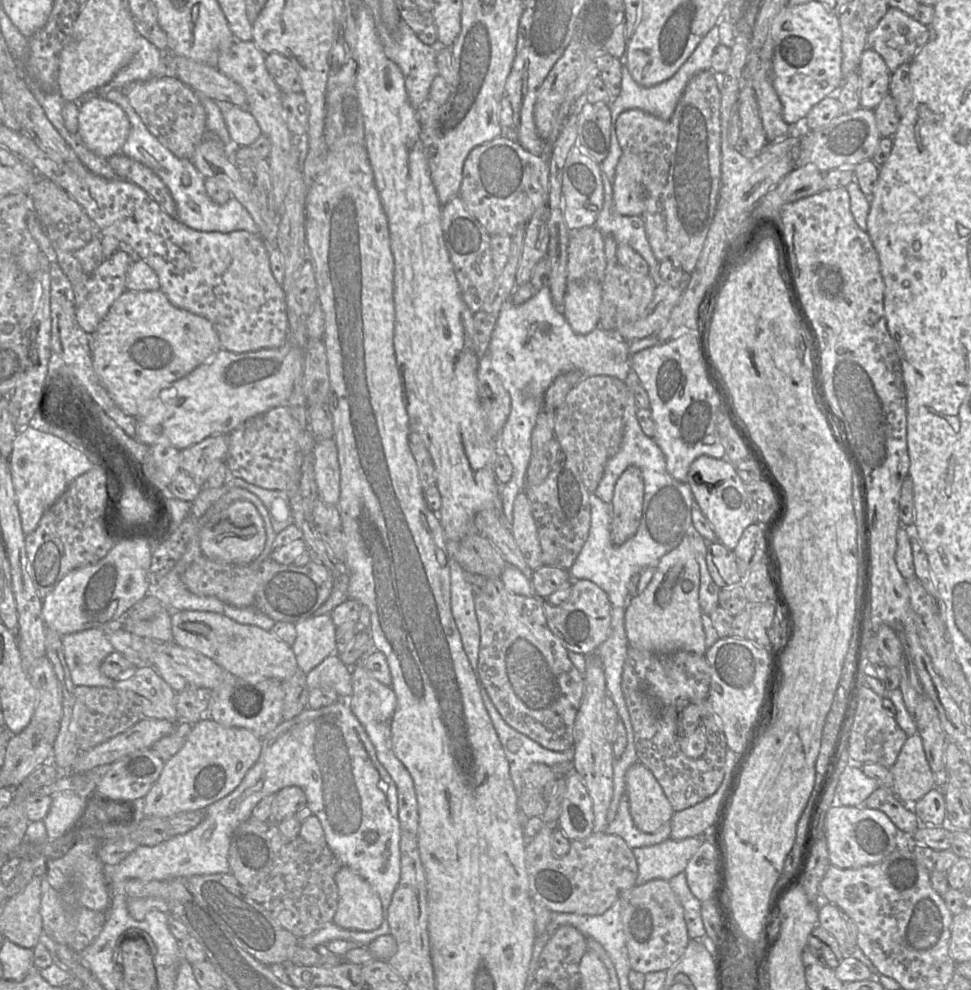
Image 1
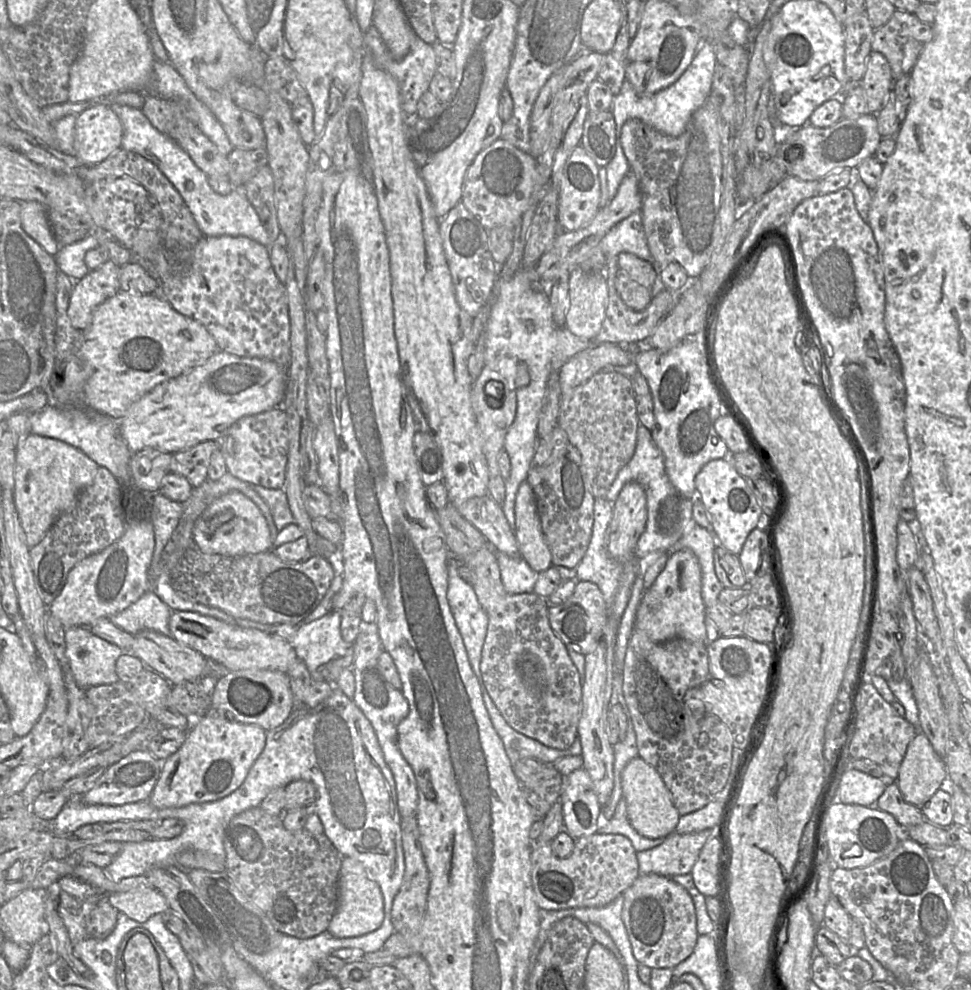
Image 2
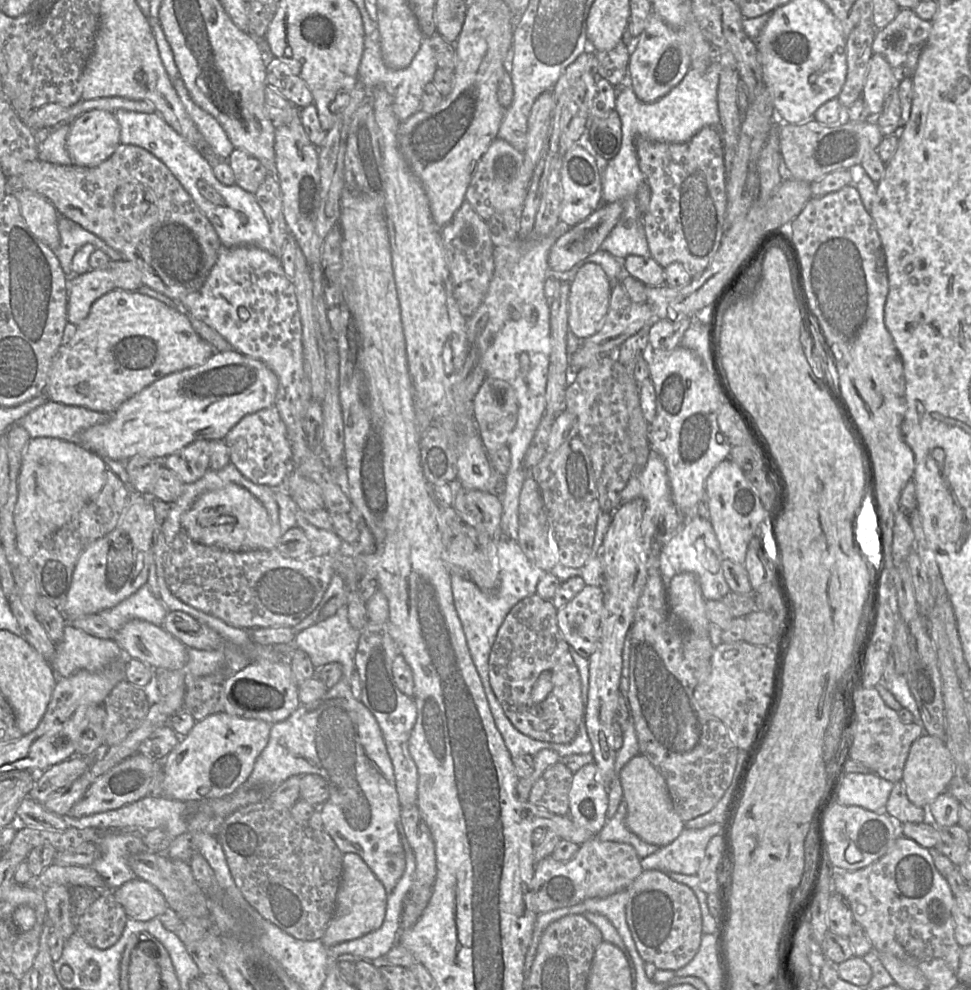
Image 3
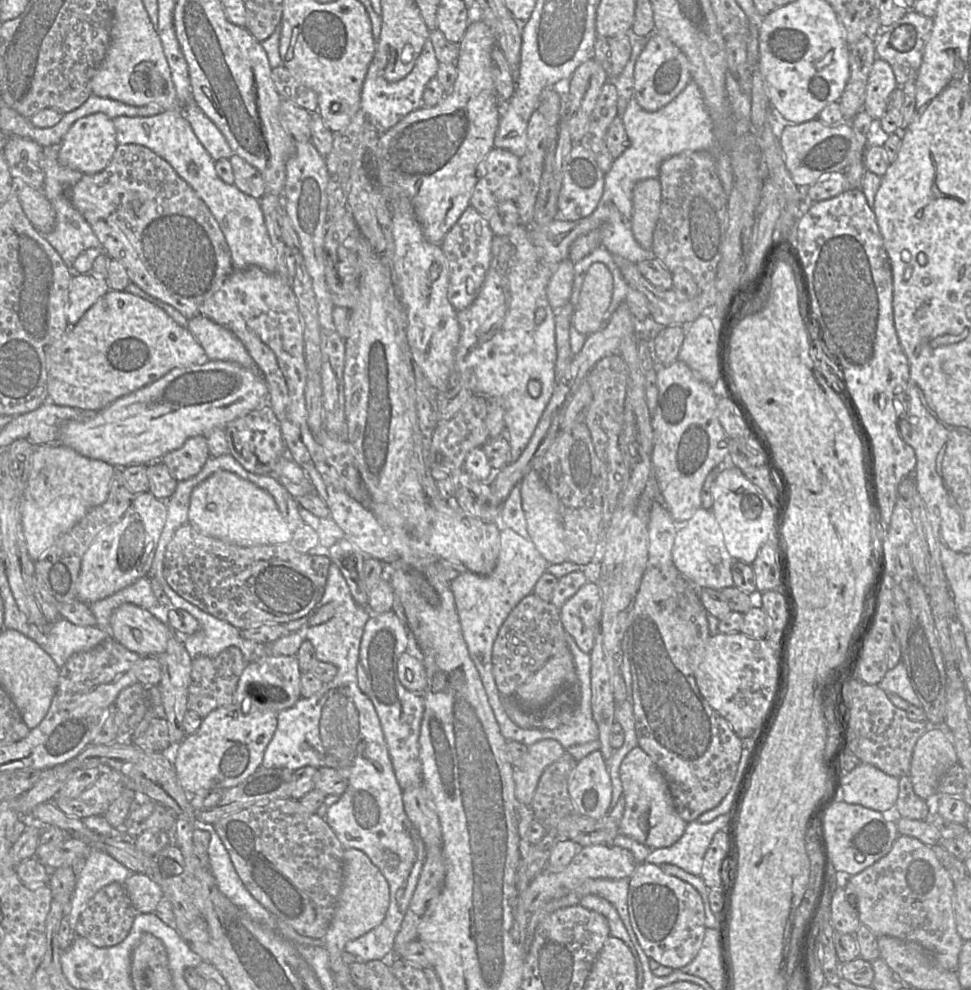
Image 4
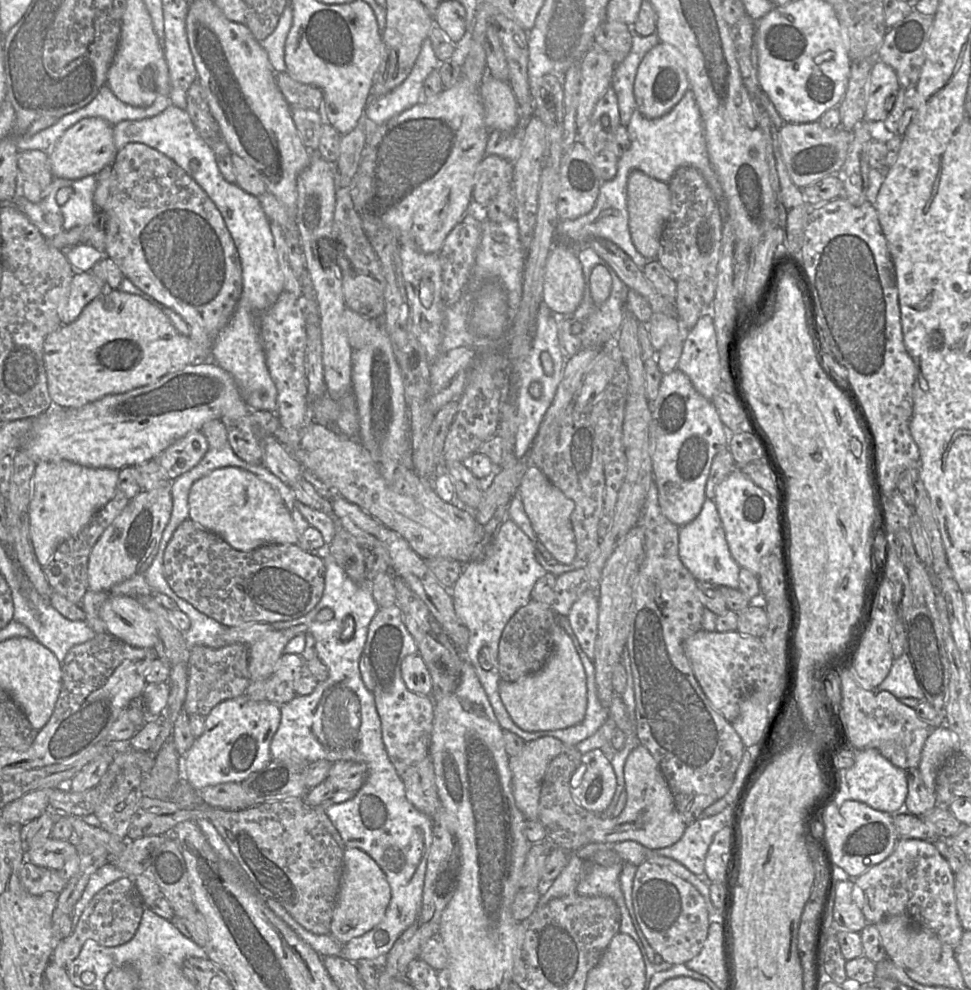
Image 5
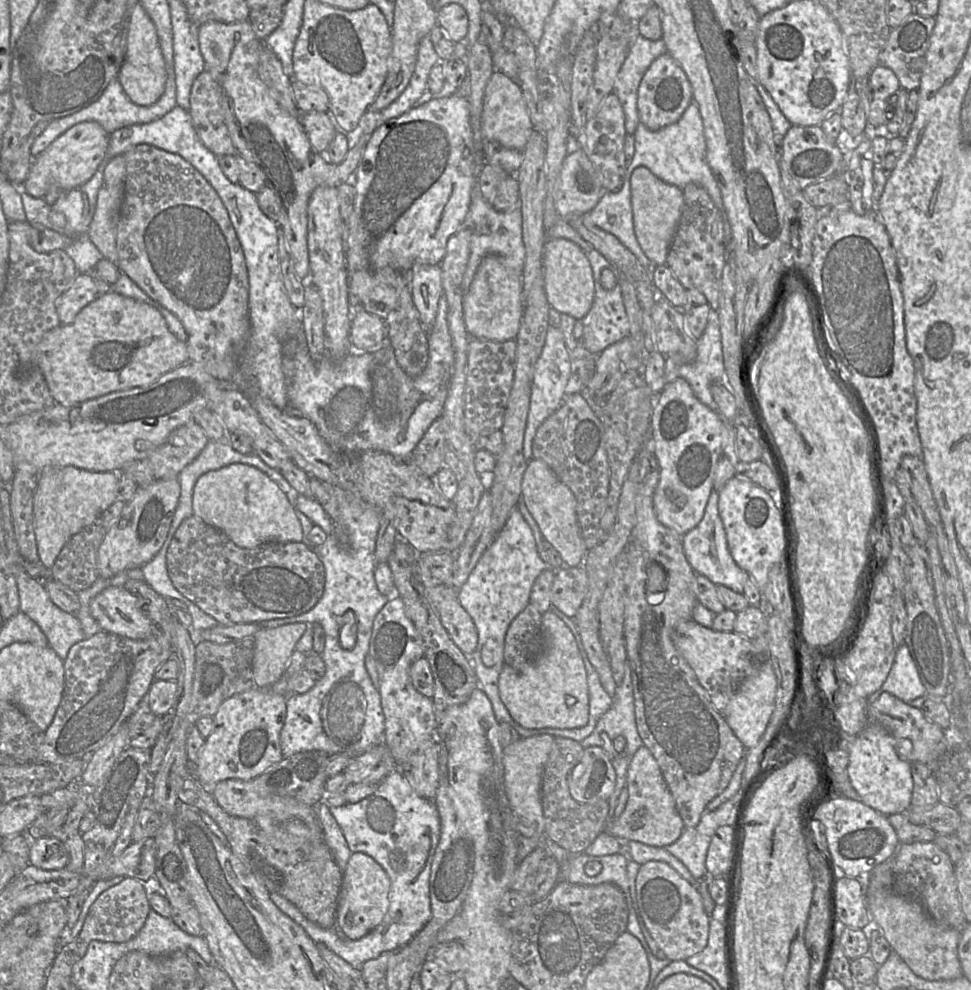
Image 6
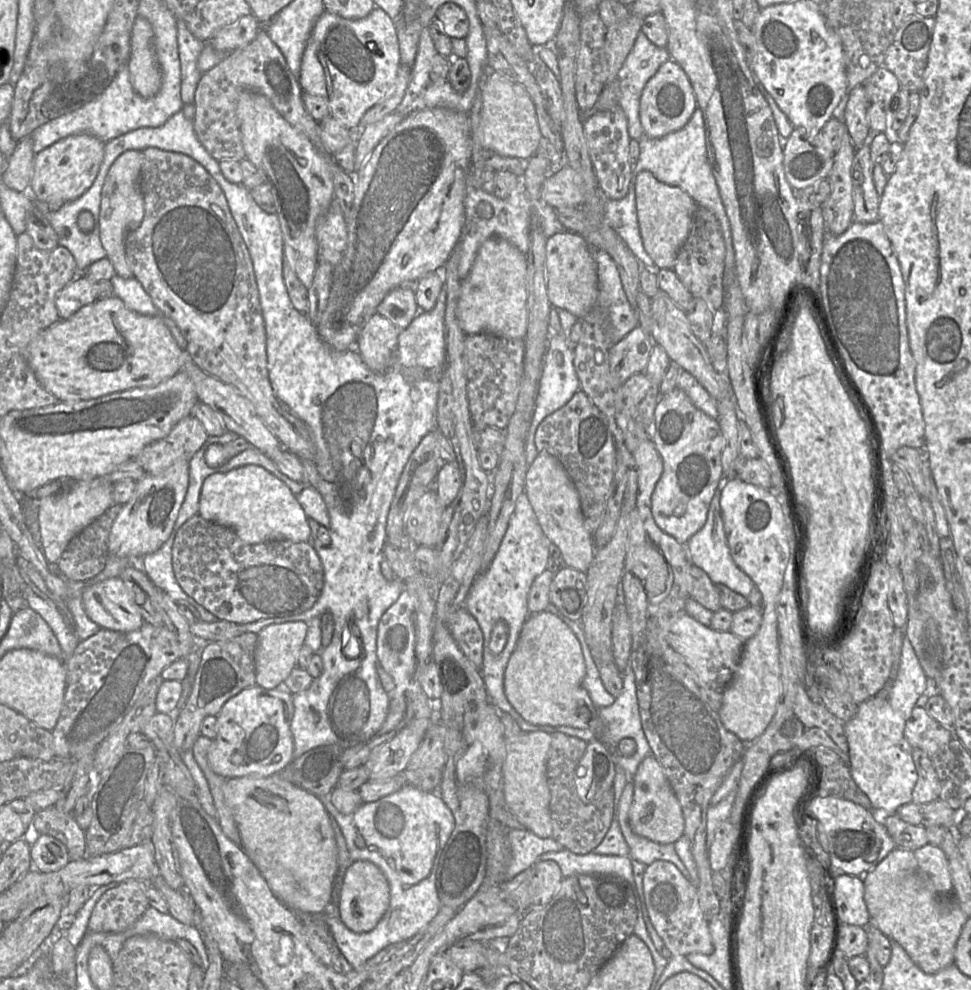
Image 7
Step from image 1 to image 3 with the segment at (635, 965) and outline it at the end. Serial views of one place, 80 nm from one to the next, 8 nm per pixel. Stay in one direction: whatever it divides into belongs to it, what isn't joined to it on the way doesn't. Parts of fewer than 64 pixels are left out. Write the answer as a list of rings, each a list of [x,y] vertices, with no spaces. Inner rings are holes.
[[[645,870],[642,871],[642,873],[632,882],[632,884],[627,888],[627,891],[628,891],[628,900],[626,904],[626,920],[641,958],[645,962],[653,963],[657,967],[657,969],[662,970],[677,971],[682,967],[686,966],[697,954],[698,949],[700,947],[701,938],[703,935],[701,909],[698,899],[693,890],[690,887],[686,886],[685,884],[681,884],[672,880],[668,876],[668,874],[664,872],[658,870]]]

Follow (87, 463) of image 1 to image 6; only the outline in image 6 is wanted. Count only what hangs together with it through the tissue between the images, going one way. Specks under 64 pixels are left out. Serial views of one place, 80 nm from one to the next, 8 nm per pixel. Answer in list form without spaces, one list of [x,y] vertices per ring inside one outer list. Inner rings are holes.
[[[74,466],[49,467],[38,472],[33,496],[33,514],[37,553],[42,565],[50,569],[69,539],[90,526],[117,500],[117,482],[118,472],[93,472]]]

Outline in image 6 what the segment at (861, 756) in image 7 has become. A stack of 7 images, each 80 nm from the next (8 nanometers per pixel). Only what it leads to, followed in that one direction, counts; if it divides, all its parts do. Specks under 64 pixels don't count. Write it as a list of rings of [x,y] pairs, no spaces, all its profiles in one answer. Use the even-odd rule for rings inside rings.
[[[905,643],[897,647],[893,665],[885,682],[879,690],[867,697],[867,701],[872,703],[883,692],[888,692],[907,704],[926,694],[926,688]],[[869,724],[858,734],[845,736],[842,746],[849,753],[846,770],[860,801],[885,816],[906,813],[911,807],[913,791],[911,763],[899,758],[895,740],[887,730],[882,726]]]

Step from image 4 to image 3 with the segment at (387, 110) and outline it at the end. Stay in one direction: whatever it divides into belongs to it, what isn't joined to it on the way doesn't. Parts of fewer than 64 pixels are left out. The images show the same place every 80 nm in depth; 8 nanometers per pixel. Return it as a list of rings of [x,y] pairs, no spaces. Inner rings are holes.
[[[376,27],[370,36],[365,35],[358,80],[369,92],[375,88],[386,90],[392,97],[394,114],[400,122],[403,122],[421,109],[421,96],[424,87],[433,80],[437,69],[438,66],[428,37],[422,39],[420,48],[408,67],[401,70],[387,68],[382,59],[380,37]]]

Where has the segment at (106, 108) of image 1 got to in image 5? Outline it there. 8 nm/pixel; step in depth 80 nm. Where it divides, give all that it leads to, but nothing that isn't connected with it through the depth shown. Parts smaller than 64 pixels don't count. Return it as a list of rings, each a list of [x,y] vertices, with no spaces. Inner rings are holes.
[[[84,118],[69,127],[48,151],[50,169],[53,176],[70,180],[97,175],[112,164],[117,151],[113,139],[113,126],[101,118]]]

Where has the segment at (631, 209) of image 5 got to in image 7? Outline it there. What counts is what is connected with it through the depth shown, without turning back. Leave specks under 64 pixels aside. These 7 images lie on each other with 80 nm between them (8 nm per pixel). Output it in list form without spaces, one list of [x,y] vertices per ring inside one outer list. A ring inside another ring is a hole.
[[[649,171],[635,176],[635,203],[645,251],[660,269],[672,269],[692,227],[697,203],[681,188],[660,182]]]

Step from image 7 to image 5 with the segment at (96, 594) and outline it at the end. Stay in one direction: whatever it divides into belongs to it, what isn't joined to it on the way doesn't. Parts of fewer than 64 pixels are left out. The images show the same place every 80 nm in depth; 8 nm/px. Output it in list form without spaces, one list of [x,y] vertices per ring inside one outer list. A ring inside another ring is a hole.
[[[114,596],[99,608],[107,633],[135,648],[154,648],[158,631],[150,613],[136,598]]]

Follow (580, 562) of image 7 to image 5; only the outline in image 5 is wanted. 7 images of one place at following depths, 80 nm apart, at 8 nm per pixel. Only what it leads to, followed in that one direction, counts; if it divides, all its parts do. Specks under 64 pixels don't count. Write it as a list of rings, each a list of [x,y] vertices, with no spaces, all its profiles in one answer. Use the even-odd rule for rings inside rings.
[[[530,465],[518,487],[525,512],[532,528],[552,556],[562,564],[572,564],[576,560],[576,542],[571,524],[571,514],[575,503],[553,485],[544,473],[534,465]]]

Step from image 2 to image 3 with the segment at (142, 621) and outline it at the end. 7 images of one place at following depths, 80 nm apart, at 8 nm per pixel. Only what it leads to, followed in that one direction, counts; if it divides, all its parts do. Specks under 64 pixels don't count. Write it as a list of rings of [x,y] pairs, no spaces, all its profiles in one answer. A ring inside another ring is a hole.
[[[147,584],[117,605],[98,613],[112,630],[119,631],[128,621],[140,619],[163,626],[168,608],[150,592]]]

